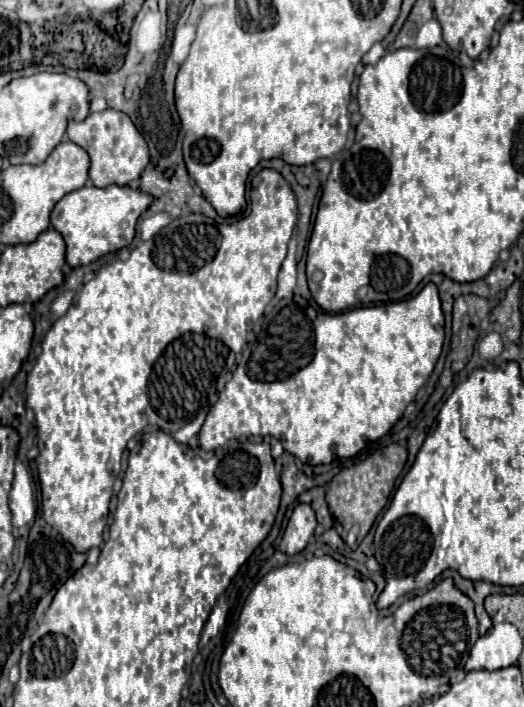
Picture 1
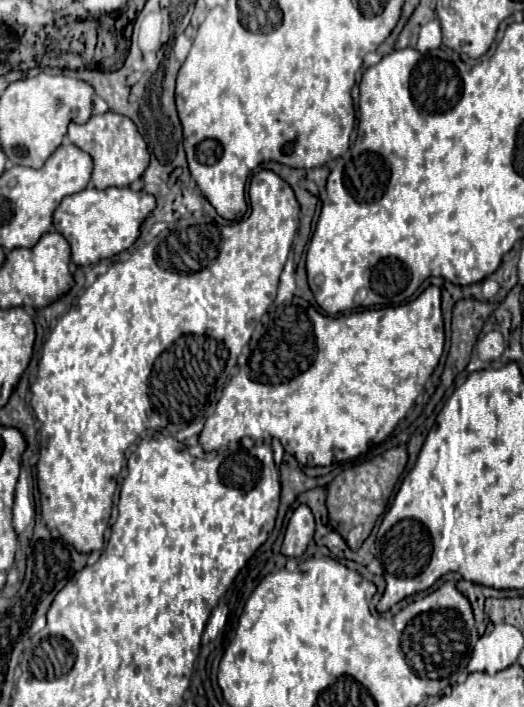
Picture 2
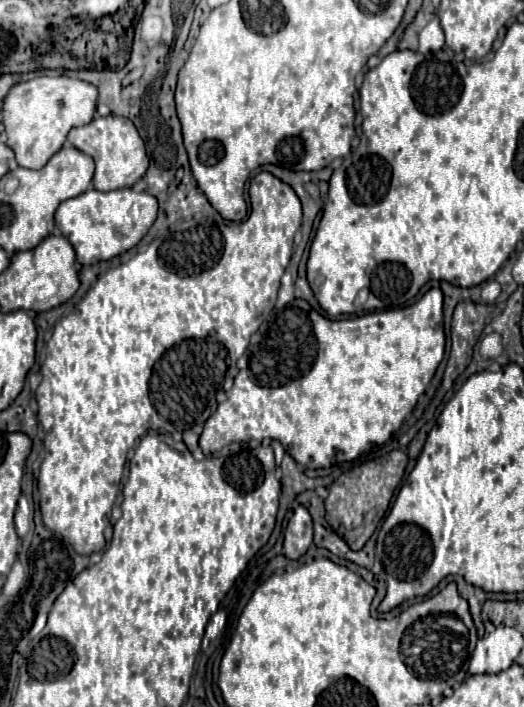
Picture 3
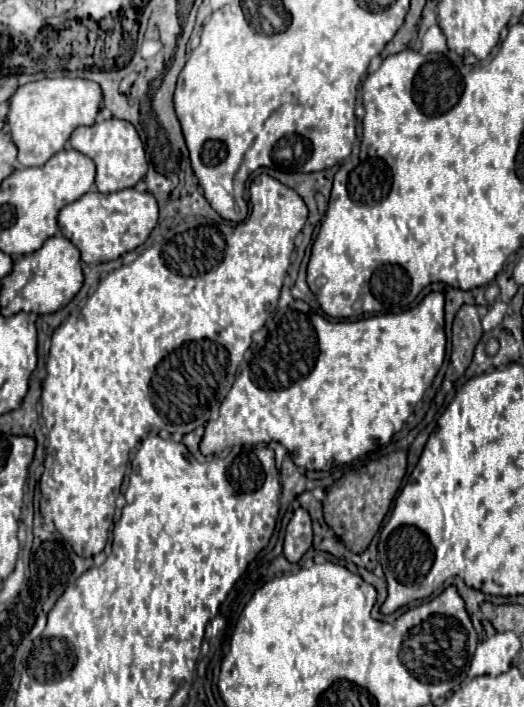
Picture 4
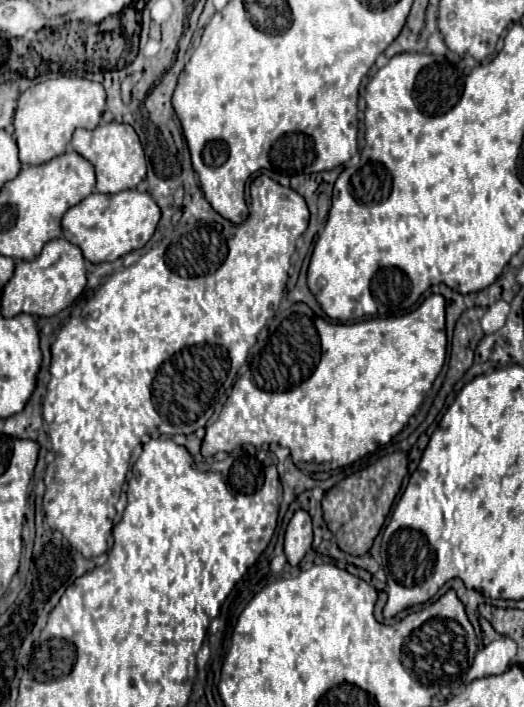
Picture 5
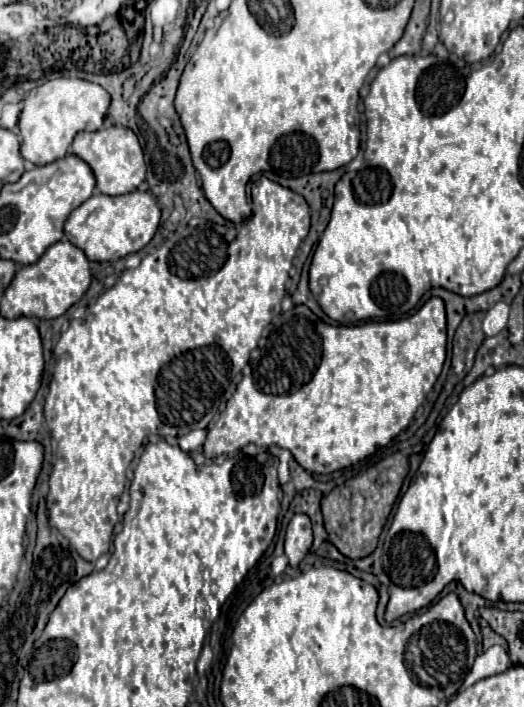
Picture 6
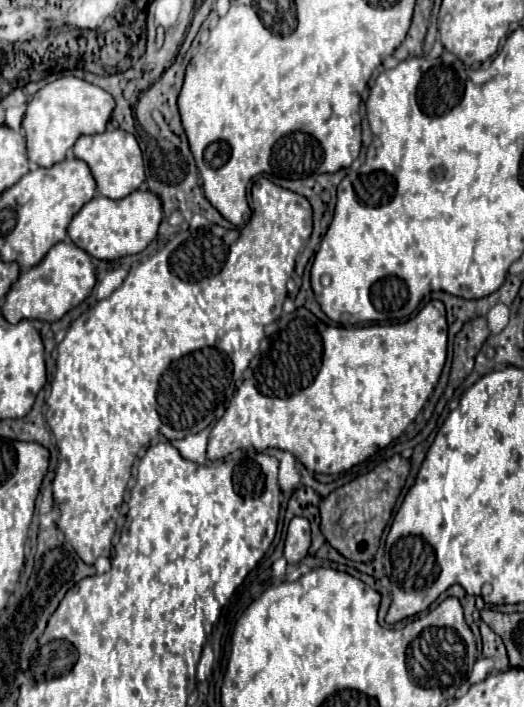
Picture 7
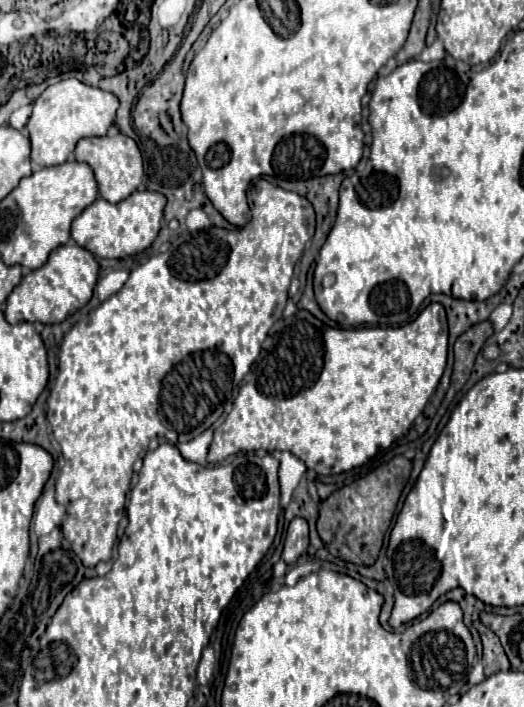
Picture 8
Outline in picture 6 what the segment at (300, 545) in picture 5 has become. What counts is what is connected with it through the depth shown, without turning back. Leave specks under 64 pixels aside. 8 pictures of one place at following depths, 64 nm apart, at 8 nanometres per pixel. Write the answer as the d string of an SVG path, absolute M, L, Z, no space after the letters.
M296 514L286 530L284 554L290 560L290 566L298 566L298 562L306 556L312 546L312 526L306 514Z

